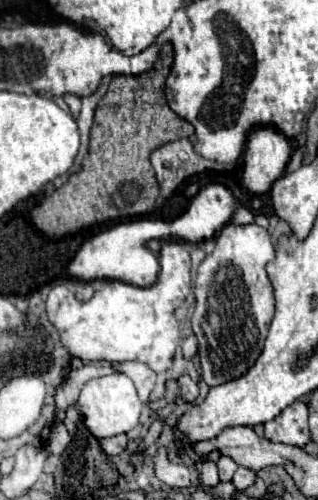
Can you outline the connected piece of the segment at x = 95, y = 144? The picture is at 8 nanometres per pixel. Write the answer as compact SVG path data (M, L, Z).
M166 43L160 51L160 59L154 63L154 67L142 75L126 77L116 75L108 87L108 93L102 97L102 101L96 107L94 125L90 131L90 149L88 155L82 161L82 169L78 173L72 173L68 183L64 183L60 189L56 189L48 199L44 199L36 209L32 209L32 223L38 231L42 231L50 239L58 239L64 235L80 233L82 229L88 229L92 225L100 225L104 221L112 219L128 219L136 215L146 215L154 211L154 203L158 197L158 183L150 165L150 153L164 143L182 139L182 137L194 137L194 127L180 119L166 103L164 97L164 83L172 67L172 45Z

